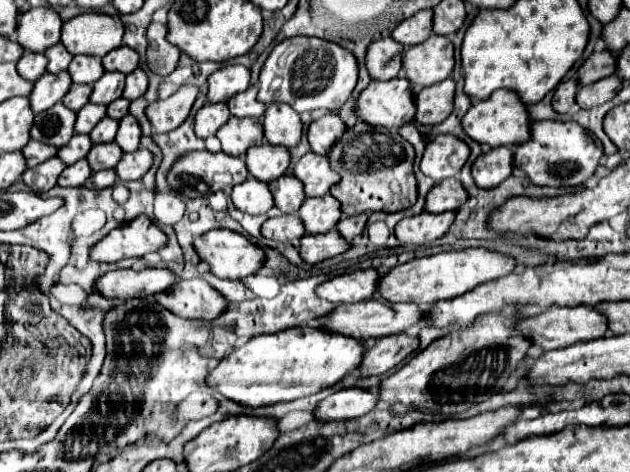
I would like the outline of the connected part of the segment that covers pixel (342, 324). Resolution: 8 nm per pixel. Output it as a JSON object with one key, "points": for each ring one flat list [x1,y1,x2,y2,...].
{"points":[[374,295,372,299,366,299,366,301,360,301,354,305,338,305,332,313,328,313,328,321,326,321,324,329,368,341,368,339,394,335,398,331,406,331,420,321,422,321,422,309,416,309,414,303,390,303,390,301,384,301,382,297]]}

